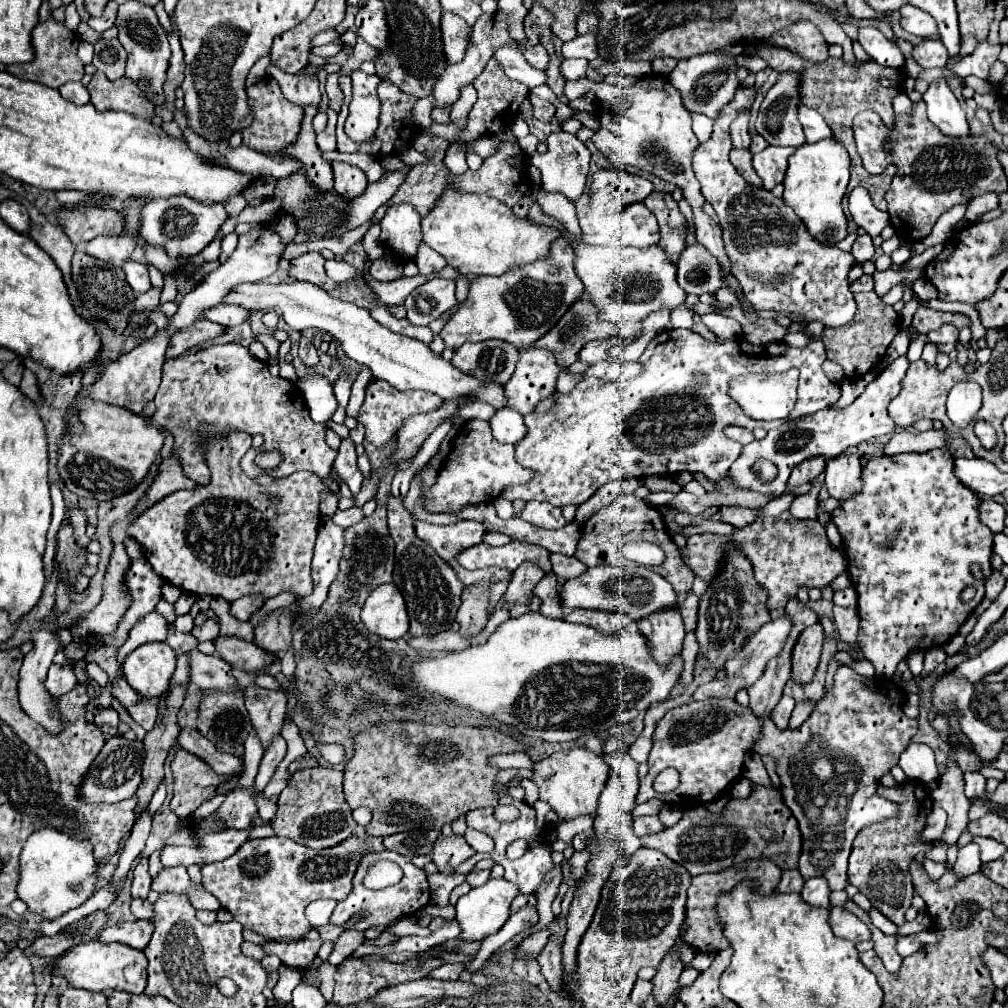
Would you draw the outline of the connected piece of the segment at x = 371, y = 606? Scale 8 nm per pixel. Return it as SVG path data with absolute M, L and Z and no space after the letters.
M393 583L379 585L367 597L361 609L361 619L371 633L383 639L401 639L409 631L407 607L403 595Z

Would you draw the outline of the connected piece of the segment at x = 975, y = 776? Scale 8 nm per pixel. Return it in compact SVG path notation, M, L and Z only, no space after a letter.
M975 771L965 773L965 795L969 799L973 799L973 797L979 797L981 793L985 793L985 781L987 779Z

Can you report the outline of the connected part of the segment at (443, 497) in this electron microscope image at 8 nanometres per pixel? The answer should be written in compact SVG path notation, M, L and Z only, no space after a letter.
M467 421L457 437L453 439L451 453L445 459L437 483L431 487L431 503L435 509L429 513L453 513L465 505L485 503L499 497L499 493L509 485L519 485L533 479L533 471L525 469L515 461L515 447L499 443L491 435L491 427L487 421Z

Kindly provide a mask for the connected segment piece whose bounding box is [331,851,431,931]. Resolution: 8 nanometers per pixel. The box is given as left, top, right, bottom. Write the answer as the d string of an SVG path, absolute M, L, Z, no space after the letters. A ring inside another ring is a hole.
M373 851L373 853L367 853L359 867L357 867L357 873L353 877L353 891L349 893L347 899L339 901L333 915L331 915L331 923L333 925L345 925L353 915L361 915L361 919L357 923L353 923L353 927L347 927L347 929L357 929L357 931L365 931L369 929L371 925L387 925L399 917L407 917L407 915L415 915L421 907L427 905L427 901L431 901L429 897L429 885L427 885L427 875L423 869L417 869L407 857L399 855L399 853L393 853L393 851ZM379 859L391 859L395 861L401 869L403 869L403 879L393 885L393 887L387 887L387 889L381 889L381 891L369 891L363 887L363 877L367 873L367 869L377 863Z

